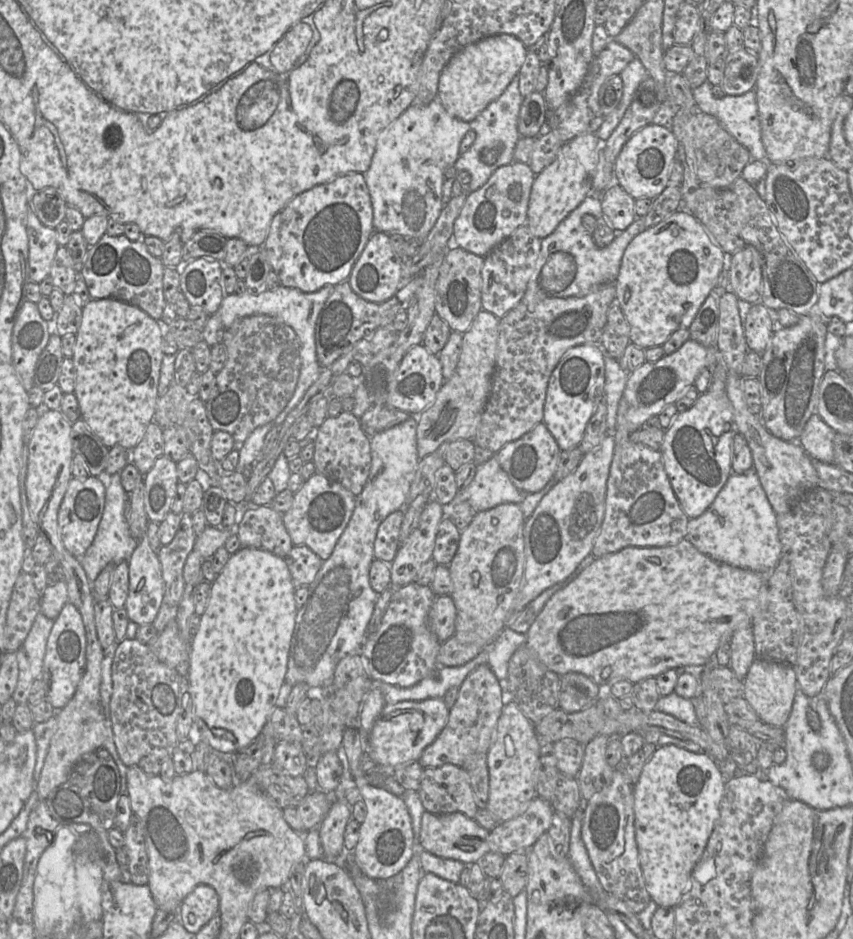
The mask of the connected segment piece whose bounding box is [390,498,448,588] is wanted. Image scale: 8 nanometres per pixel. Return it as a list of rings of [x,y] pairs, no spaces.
[[[431,499],[425,506],[416,529],[400,545],[390,564],[391,586],[414,582],[420,567],[432,559],[438,526],[447,516],[447,507]]]

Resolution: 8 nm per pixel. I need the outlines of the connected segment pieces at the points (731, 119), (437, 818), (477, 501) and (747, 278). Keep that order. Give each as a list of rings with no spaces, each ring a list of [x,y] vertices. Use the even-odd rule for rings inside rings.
[[[705,81],[693,90],[697,110],[715,117],[724,129],[749,151],[752,160],[766,161],[767,153],[761,139],[755,89],[739,96],[726,94],[723,98],[715,98],[712,94],[712,86],[709,81]]]
[[[424,811],[419,834],[419,846],[431,854],[454,859],[467,866],[477,863],[484,854],[491,852],[489,833],[490,831],[482,828],[474,818],[470,819],[461,812],[433,814]]]
[[[494,454],[488,461],[477,465],[472,482],[464,490],[458,490],[450,506],[465,501],[476,512],[481,512],[503,503],[519,505],[524,498],[525,494],[511,482]]]
[[[753,246],[728,256],[725,269],[729,273],[729,289],[739,300],[761,303],[762,256]]]

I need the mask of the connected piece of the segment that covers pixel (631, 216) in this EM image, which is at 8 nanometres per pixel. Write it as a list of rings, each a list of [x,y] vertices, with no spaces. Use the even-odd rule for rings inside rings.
[[[619,184],[601,194],[602,214],[616,231],[624,231],[636,219],[635,199]]]

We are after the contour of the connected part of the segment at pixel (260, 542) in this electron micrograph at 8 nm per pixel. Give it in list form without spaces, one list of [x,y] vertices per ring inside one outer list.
[[[270,505],[249,507],[237,524],[241,547],[256,548],[285,558],[293,543],[283,522],[283,514]]]

